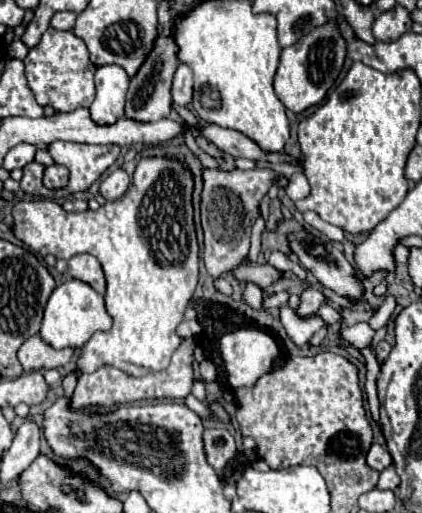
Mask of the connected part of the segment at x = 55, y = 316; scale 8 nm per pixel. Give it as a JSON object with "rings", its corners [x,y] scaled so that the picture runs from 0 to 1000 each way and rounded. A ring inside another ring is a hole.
{"rings":[[[161,546],[128,561],[104,600],[104,620],[90,655],[123,678],[194,678],[213,655],[232,643],[256,643],[265,635],[265,620],[251,608],[246,581],[213,554],[190,546]]]}

